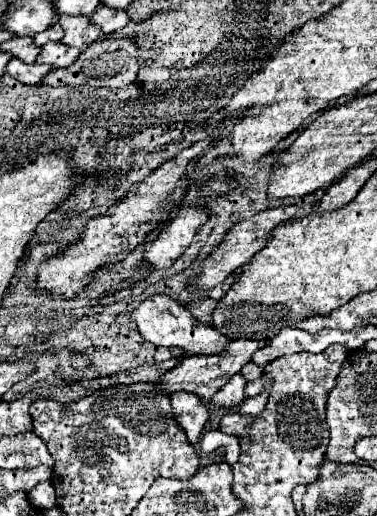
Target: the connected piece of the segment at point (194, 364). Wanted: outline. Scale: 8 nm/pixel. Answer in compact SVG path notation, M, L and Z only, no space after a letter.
M235 340L235 342L229 344L229 350L223 352L223 354L211 354L211 356L197 354L197 356L187 356L185 360L181 360L181 364L177 368L169 370L163 376L159 388L163 392L167 392L167 394L173 394L173 392L183 390L183 392L191 392L191 394L197 394L197 396L209 400L223 384L227 384L227 380L231 376L235 376L235 374L241 372L241 368L251 360L251 356L259 348L263 348L263 344L267 344L267 340Z

